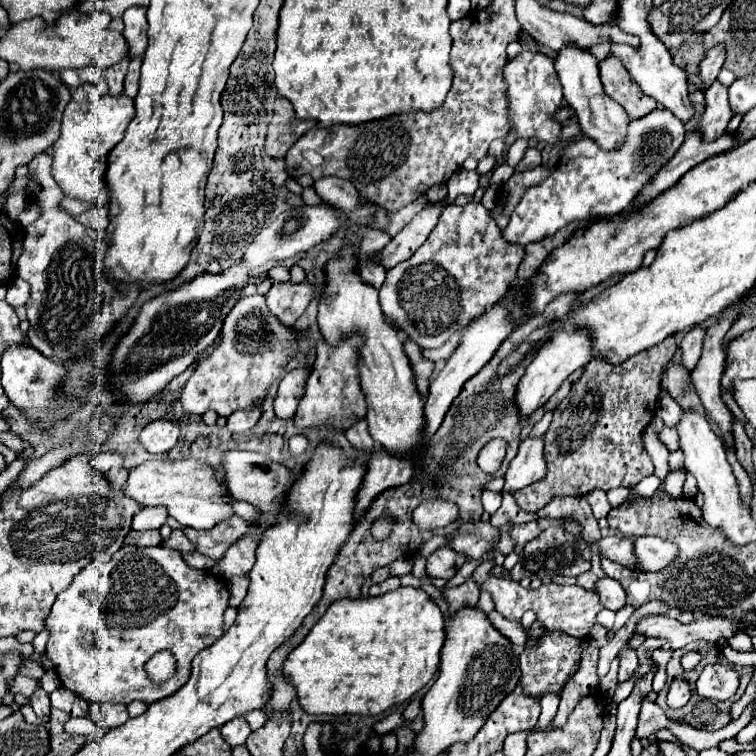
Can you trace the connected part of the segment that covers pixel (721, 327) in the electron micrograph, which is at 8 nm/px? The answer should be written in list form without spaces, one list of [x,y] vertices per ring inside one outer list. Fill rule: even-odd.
[[[736,305],[728,307],[728,309],[724,311],[724,315],[718,319],[718,323],[714,323],[714,325],[708,329],[708,333],[706,333],[706,337],[704,337],[702,357],[700,357],[700,361],[696,363],[694,371],[692,371],[692,381],[694,381],[694,387],[696,387],[698,395],[700,395],[700,401],[702,401],[704,409],[706,409],[706,413],[708,413],[708,415],[716,421],[716,425],[720,427],[722,439],[724,439],[724,443],[726,443],[730,449],[734,449],[734,439],[732,439],[734,415],[732,415],[732,411],[726,407],[726,403],[724,403],[722,397],[720,397],[720,391],[722,391],[720,379],[722,379],[722,371],[724,371],[724,361],[726,361],[726,353],[724,353],[722,341],[724,341],[724,335],[728,333],[728,329],[732,327],[734,319],[736,319]]]

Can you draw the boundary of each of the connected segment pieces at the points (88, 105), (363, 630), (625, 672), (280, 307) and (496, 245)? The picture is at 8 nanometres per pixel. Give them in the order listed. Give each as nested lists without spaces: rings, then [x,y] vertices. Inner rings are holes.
[[[72,95],[70,103],[64,109],[62,131],[52,149],[52,175],[62,187],[64,195],[74,199],[92,201],[96,205],[106,205],[110,199],[108,183],[104,179],[108,167],[110,151],[120,143],[122,131],[134,117],[134,101],[126,95],[104,95],[94,101],[78,101]]]
[[[398,587],[396,591],[384,593],[384,595],[378,595],[378,597],[340,599],[340,603],[332,603],[332,607],[328,607],[328,611],[316,623],[316,627],[312,627],[312,631],[306,635],[306,639],[288,655],[288,659],[284,661],[284,673],[296,685],[300,705],[304,707],[304,711],[308,711],[312,715],[344,715],[344,713],[378,715],[378,713],[384,713],[386,709],[390,709],[390,707],[394,707],[398,703],[408,701],[410,697],[414,697],[434,677],[434,673],[438,669],[438,663],[440,663],[440,647],[442,647],[442,643],[444,643],[444,617],[442,617],[442,611],[438,609],[438,605],[422,589]]]
[[[628,641],[622,645],[620,653],[618,653],[618,661],[620,661],[620,671],[618,671],[618,681],[626,681],[632,677],[634,669],[638,667],[638,655],[636,649],[632,649],[628,645]]]
[[[308,281],[304,283],[272,283],[270,291],[264,295],[268,309],[284,323],[292,325],[306,311],[314,291]]]
[[[472,201],[464,207],[446,205],[424,245],[404,263],[392,267],[380,287],[382,313],[424,349],[444,345],[456,331],[500,301],[516,281],[524,247],[504,241],[490,211]]]

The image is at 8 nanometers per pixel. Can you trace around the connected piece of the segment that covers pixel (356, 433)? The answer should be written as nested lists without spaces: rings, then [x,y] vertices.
[[[360,419],[360,423],[354,423],[348,431],[346,431],[346,439],[356,445],[358,449],[370,449],[374,451],[376,449],[376,443],[374,439],[368,435],[368,425],[364,419]]]

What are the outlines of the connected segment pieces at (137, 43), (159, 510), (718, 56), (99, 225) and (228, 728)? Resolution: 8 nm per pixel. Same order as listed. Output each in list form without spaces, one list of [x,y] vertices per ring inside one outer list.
[[[130,7],[124,13],[124,37],[128,41],[130,53],[142,57],[148,45],[146,39],[146,31],[148,31],[148,23],[146,23],[146,9],[144,7]]]
[[[142,507],[132,517],[132,529],[134,531],[146,531],[146,529],[160,529],[166,523],[168,511],[166,507]]]
[[[718,45],[718,47],[714,47],[714,49],[710,49],[706,53],[704,61],[700,63],[700,81],[702,81],[700,91],[706,91],[716,81],[718,71],[720,71],[720,67],[724,63],[724,55],[726,55],[724,45]]]
[[[94,207],[82,215],[76,217],[80,223],[84,223],[86,227],[96,229],[98,233],[102,233],[108,227],[108,209],[106,207]]]
[[[244,717],[228,721],[228,723],[226,723],[226,725],[224,725],[220,731],[222,731],[224,741],[226,741],[230,747],[244,745],[246,737],[252,733],[252,729],[250,729],[250,725],[248,725],[248,721],[246,721]]]

